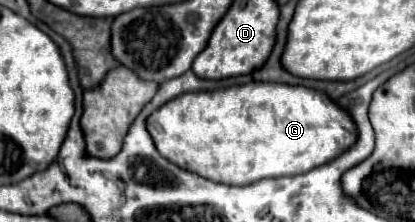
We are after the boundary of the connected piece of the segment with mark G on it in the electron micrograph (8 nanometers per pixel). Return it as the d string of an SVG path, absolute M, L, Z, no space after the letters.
M250 81L246 85L186 93L148 119L156 149L170 163L216 183L250 185L262 179L308 173L358 141L358 129L324 91L300 85Z

